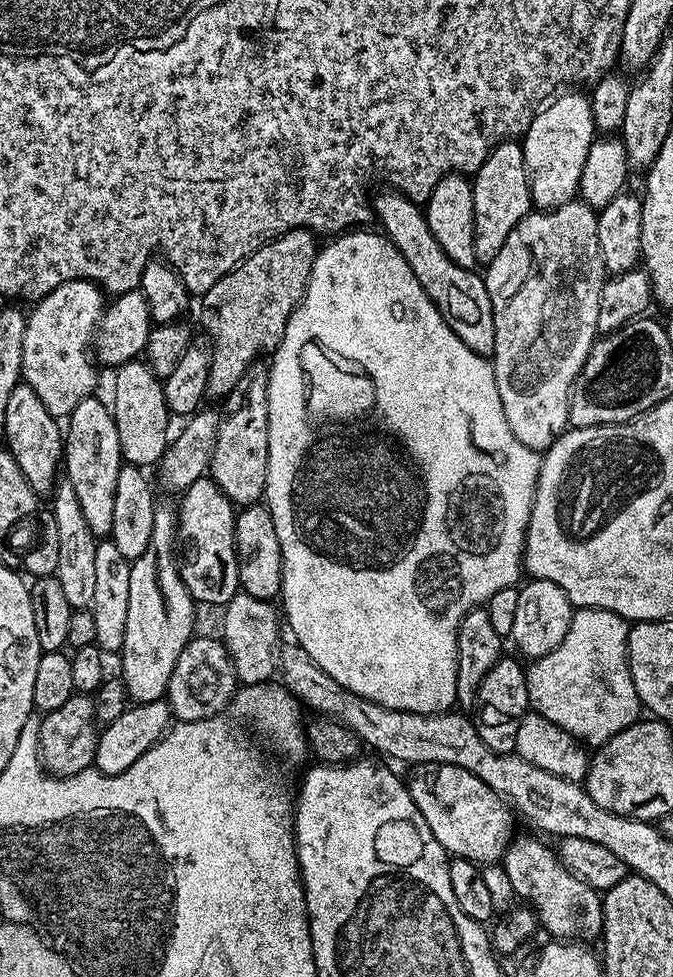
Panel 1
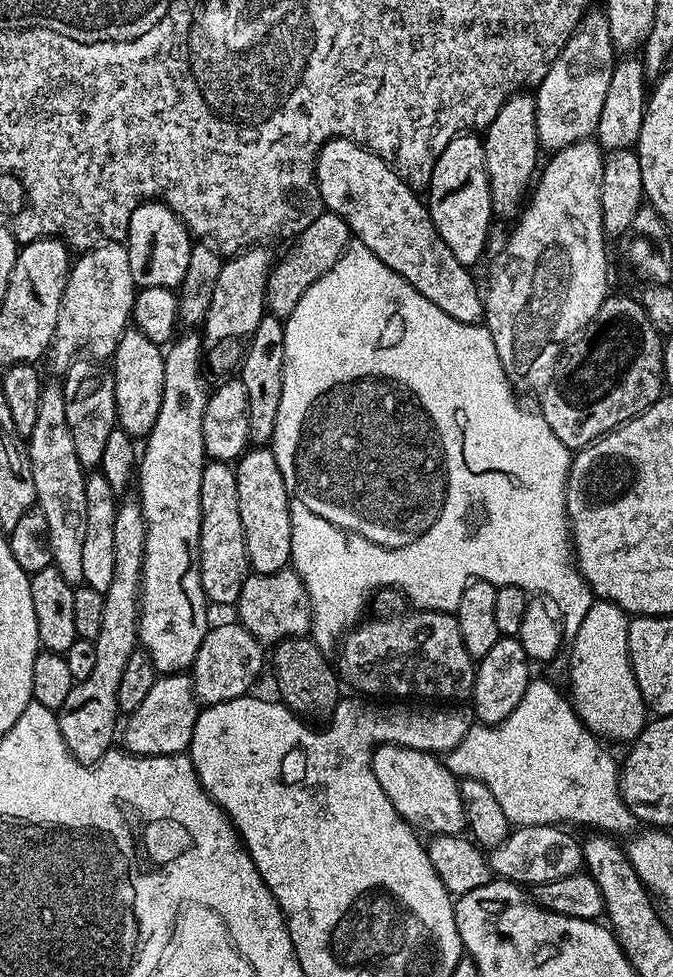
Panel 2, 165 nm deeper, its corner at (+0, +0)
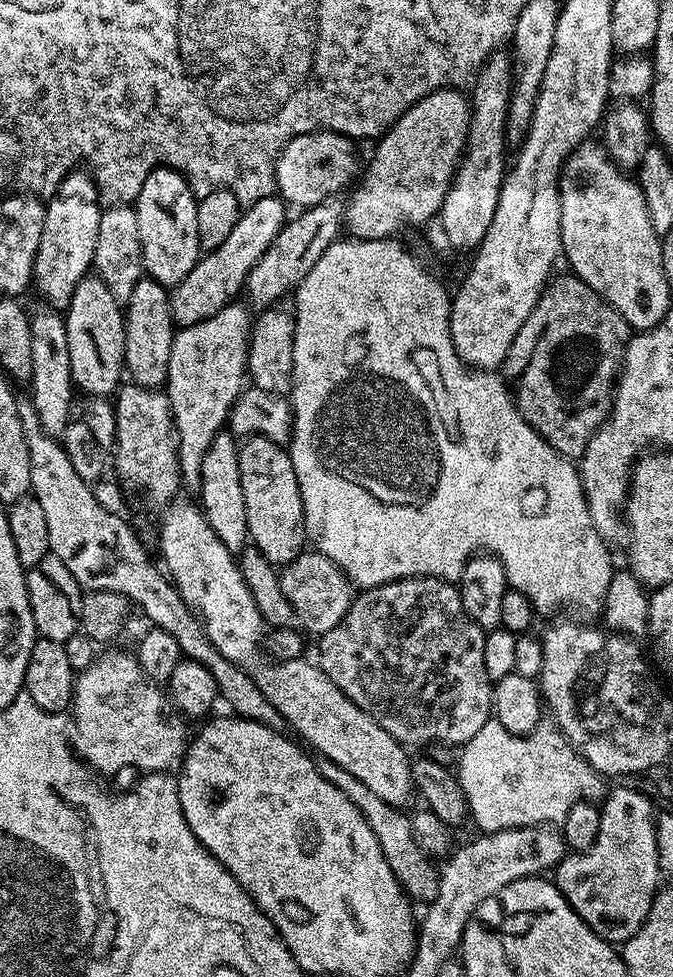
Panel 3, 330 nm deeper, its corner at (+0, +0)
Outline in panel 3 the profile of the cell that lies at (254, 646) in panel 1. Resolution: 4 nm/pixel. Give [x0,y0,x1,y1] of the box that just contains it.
[280,550,354,634]

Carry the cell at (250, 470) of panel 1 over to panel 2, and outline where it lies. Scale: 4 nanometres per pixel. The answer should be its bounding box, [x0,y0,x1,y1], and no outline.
[238,314,284,446]

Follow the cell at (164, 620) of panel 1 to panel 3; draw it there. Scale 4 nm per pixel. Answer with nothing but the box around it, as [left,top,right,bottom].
[166,302,250,489]

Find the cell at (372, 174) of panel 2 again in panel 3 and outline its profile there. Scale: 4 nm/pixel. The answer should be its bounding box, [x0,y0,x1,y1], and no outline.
[276,130,356,210]

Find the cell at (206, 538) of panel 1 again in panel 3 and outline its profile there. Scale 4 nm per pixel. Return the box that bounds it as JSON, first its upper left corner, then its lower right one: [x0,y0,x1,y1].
[198,430,249,554]

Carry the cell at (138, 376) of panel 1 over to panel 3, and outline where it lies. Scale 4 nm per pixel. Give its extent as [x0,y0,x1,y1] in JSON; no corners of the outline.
[124,278,174,389]

